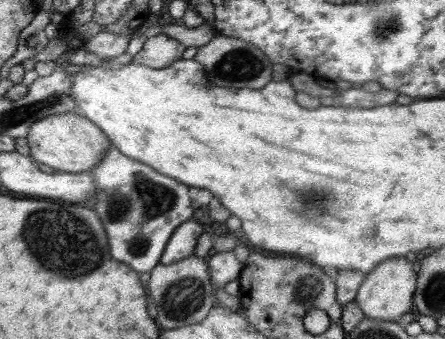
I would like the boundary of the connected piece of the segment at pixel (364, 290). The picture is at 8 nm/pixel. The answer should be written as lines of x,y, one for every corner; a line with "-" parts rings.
390,258
378,264
360,284
354,298
363,315
373,320
389,320
396,323
410,311
416,291
417,267
405,258

